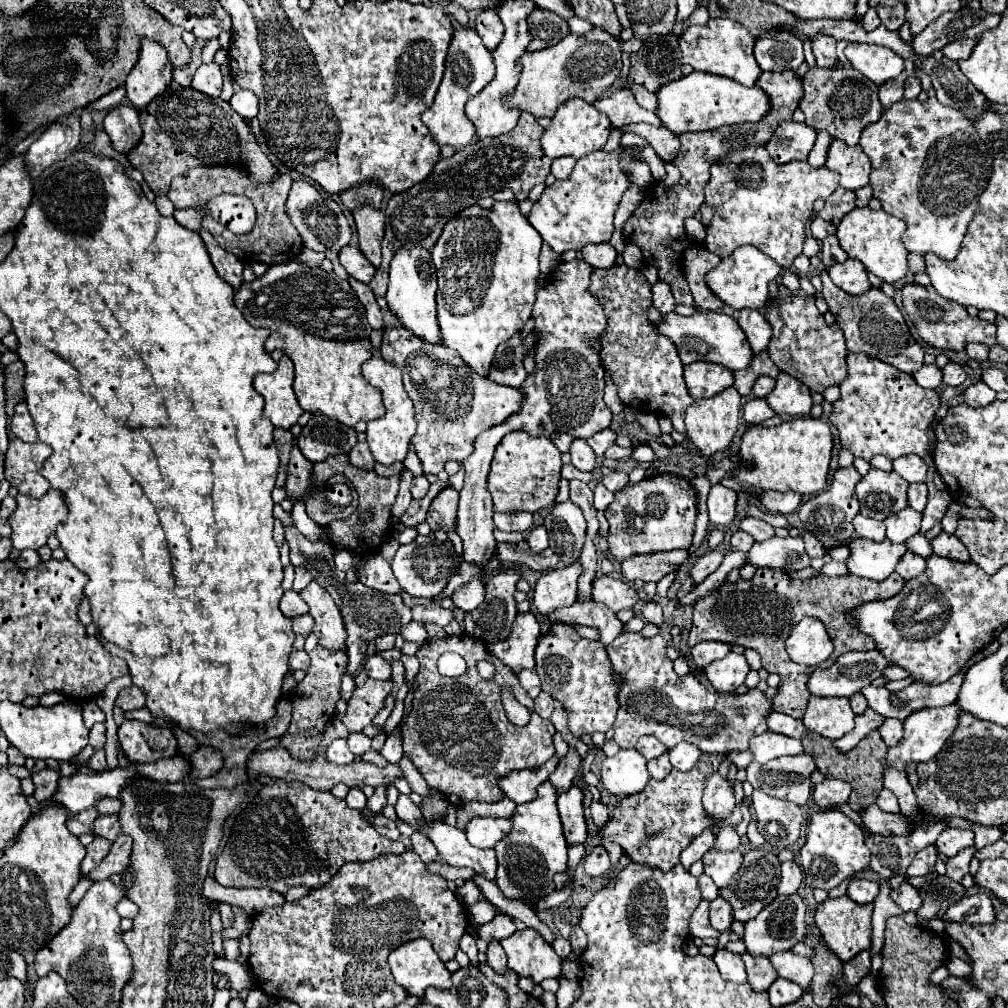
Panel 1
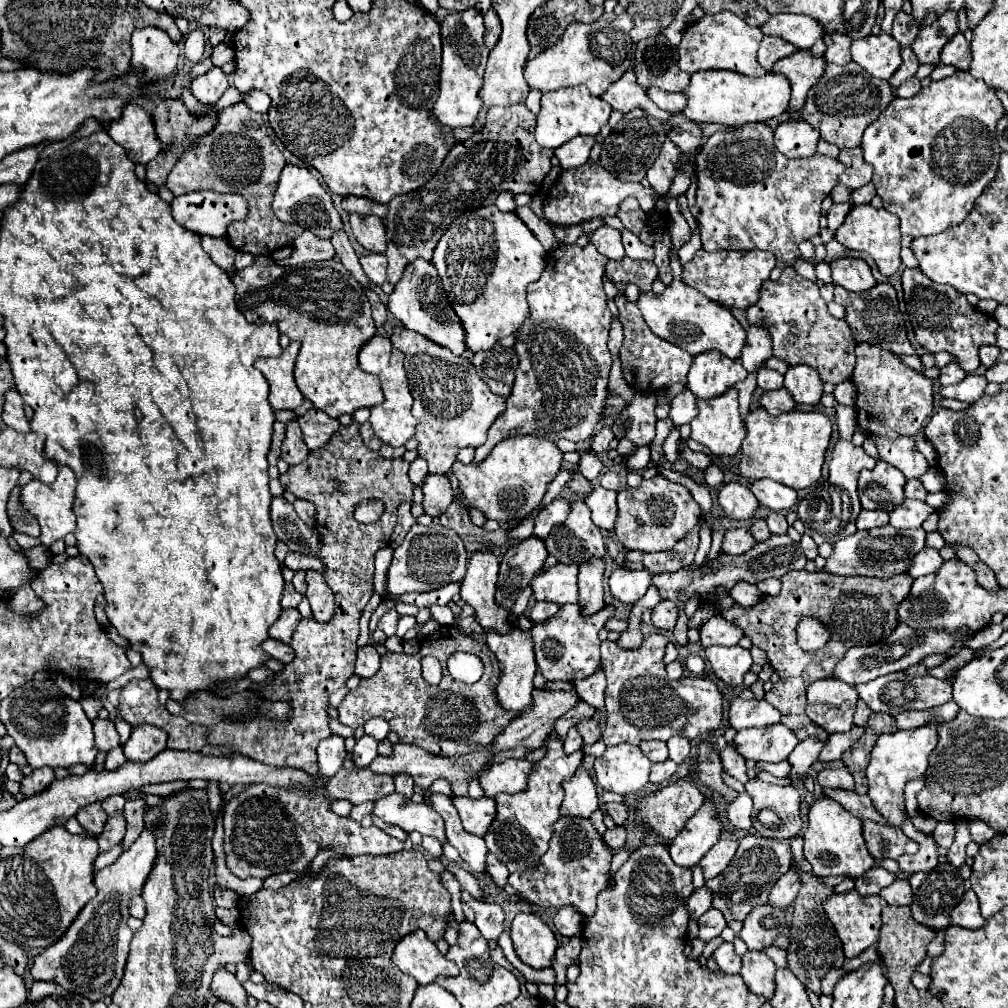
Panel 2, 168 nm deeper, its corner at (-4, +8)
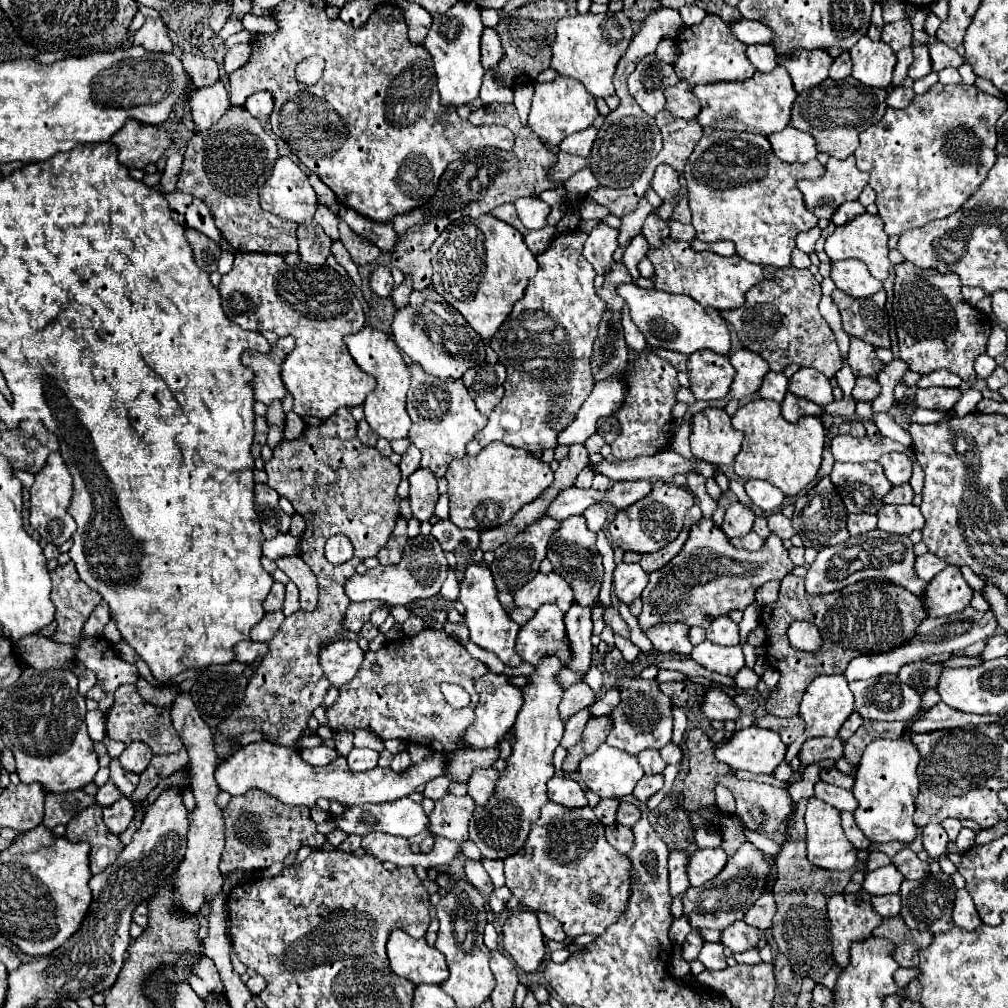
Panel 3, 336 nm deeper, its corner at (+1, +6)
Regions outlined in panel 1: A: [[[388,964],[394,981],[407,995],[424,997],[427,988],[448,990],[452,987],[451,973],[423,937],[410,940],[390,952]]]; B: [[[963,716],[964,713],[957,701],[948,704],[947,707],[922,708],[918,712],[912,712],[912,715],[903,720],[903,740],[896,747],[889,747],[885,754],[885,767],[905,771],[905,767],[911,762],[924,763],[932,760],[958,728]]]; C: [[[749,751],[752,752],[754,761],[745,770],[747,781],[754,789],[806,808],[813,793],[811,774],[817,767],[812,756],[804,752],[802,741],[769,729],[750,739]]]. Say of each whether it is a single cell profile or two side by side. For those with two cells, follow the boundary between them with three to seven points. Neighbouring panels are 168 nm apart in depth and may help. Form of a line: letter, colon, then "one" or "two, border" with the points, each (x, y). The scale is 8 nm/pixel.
A: one
B: one
C: two, border (803, 752), (795, 755), (781, 755), (765, 763), (754, 761)

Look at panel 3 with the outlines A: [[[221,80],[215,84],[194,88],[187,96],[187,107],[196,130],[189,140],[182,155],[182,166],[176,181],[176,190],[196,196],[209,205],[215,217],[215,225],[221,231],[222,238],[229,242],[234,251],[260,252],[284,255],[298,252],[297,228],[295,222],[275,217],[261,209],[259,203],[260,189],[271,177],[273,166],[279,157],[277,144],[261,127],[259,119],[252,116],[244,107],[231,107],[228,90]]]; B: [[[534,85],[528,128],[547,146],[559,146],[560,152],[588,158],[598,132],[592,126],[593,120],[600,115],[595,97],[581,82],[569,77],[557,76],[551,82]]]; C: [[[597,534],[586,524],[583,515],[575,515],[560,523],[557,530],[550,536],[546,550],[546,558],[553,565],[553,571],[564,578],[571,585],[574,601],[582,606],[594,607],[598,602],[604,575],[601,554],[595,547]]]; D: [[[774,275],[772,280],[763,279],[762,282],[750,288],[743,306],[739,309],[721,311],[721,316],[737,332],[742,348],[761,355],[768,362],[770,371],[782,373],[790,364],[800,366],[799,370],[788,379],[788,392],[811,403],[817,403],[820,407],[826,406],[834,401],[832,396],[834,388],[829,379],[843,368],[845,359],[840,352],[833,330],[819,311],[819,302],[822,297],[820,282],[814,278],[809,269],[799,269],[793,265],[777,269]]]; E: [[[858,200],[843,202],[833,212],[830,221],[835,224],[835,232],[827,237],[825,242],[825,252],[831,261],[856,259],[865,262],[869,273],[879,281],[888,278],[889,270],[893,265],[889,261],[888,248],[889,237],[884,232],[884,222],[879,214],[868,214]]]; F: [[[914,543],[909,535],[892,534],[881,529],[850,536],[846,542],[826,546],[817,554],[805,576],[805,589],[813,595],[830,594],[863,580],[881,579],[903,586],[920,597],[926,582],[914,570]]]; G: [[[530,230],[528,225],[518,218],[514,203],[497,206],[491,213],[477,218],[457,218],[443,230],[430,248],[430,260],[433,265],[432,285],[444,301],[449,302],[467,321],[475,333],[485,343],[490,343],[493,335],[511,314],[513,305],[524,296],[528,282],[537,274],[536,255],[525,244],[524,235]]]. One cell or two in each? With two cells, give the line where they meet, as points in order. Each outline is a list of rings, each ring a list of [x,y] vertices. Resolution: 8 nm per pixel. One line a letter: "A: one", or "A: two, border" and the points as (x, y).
A: two, border (230, 107), (217, 121), (206, 129), (196, 130)
B: two, border (591, 125), (570, 133), (559, 145)
C: one
D: two, border (800, 367), (810, 366), (818, 369), (828, 379)
E: two, border (865, 212), (850, 220), (836, 226)
F: one
G: two, border (490, 213), (506, 221), (523, 235)

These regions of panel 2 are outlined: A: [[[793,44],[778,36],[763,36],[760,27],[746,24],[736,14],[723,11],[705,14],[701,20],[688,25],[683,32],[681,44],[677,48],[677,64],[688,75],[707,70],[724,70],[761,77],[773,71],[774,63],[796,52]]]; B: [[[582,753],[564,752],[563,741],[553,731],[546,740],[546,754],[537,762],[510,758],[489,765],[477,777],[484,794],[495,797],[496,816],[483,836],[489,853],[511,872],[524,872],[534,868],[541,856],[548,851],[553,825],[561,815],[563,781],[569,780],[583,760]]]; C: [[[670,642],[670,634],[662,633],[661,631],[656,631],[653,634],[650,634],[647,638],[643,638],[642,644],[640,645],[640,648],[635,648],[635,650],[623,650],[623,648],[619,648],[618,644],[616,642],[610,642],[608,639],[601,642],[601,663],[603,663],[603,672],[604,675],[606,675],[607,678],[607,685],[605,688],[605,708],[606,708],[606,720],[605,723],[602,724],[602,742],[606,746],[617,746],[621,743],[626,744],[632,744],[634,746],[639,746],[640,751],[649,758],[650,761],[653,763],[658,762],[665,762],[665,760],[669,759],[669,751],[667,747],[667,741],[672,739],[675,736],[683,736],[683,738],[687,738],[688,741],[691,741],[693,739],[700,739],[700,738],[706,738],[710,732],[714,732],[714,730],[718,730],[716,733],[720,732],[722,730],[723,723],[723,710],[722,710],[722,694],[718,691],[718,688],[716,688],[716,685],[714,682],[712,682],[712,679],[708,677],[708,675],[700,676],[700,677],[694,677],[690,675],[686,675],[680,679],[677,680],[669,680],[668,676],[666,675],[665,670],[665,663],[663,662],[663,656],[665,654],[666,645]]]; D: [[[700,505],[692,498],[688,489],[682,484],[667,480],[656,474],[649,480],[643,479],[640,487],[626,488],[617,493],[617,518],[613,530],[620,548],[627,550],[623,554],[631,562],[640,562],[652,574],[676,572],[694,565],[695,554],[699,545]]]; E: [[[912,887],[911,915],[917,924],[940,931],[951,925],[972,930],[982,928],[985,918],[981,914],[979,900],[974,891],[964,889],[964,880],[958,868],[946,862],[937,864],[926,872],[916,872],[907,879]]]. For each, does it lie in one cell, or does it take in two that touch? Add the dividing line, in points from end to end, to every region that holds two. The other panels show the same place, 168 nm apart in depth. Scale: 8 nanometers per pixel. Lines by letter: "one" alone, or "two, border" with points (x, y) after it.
A: two, border (763, 36), (756, 52), (756, 58), (757, 62), (767, 72)
B: two, border (533, 763), (527, 774), (525, 788), (522, 791), (516, 793), (500, 792), (494, 796)
C: two, border (666, 742), (659, 739), (650, 739), (642, 741), (639, 745)
D: two, border (698, 525), (696, 524), (681, 539), (666, 550), (627, 551)
E: two, border (966, 890), (949, 913), (952, 924)

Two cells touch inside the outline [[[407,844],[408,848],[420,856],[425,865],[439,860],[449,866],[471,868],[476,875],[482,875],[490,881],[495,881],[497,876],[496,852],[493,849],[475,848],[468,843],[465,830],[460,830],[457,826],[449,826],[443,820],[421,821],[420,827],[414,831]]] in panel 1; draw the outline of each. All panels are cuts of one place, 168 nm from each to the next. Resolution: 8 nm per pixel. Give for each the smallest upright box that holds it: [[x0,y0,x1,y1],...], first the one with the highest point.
[[418,820,497,881],[407,831,438,865]]

